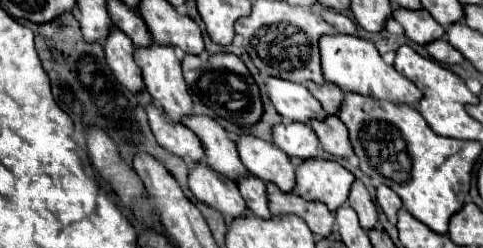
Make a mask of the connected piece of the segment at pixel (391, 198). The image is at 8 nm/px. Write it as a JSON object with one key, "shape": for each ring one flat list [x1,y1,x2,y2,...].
{"shape":[[381,184,381,186,377,188,377,202,379,202,381,210,385,212,387,220,389,220,391,224,397,224,397,212,403,208,401,198,399,198,389,186,383,186,383,184]]}

